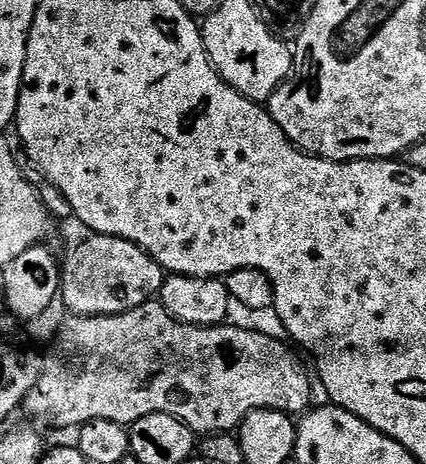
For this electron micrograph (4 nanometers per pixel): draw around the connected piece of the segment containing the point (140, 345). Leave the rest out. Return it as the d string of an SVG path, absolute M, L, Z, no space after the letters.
M146 304L128 310L122 314L91 314L88 316L73 316L68 319L70 322L61 330L57 338L57 354L61 358L46 357L41 363L41 375L37 386L25 399L24 409L30 410L37 418L46 418L53 426L74 426L80 428L91 420L111 420L123 427L130 427L133 423L143 420L143 416L152 414L170 414L179 420L183 420L193 429L194 435L208 436L211 434L227 434L236 431L241 422L248 414L256 410L282 410L290 416L301 416L310 409L309 401L313 398L313 382L301 363L302 355L288 341L280 342L269 334L260 334L257 330L244 330L241 326L189 326L180 322L177 318L170 316L160 304Z

